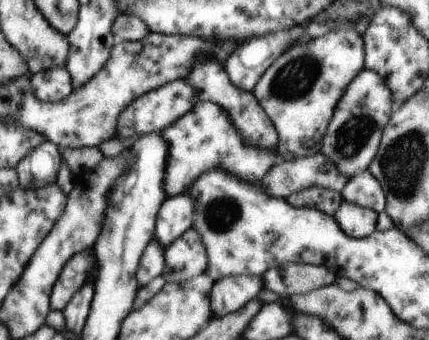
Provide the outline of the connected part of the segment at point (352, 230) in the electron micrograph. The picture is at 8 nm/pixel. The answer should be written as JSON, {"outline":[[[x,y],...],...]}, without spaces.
{"outline":[[[340,202],[333,217],[339,228],[348,237],[365,238],[375,232],[376,214],[368,208],[358,207],[348,202]]]}

